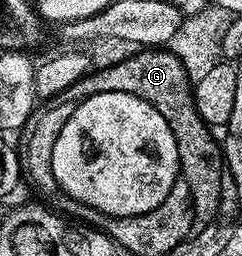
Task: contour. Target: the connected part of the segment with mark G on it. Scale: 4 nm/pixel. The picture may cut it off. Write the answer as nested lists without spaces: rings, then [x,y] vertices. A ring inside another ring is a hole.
[[[140,48],[129,58],[120,58],[113,66],[104,66],[101,70],[93,69],[79,78],[73,86],[66,88],[65,99],[83,100],[102,92],[126,92],[149,102],[170,124],[174,140],[178,144],[180,161],[180,178],[186,184],[188,195],[192,198],[192,216],[197,227],[210,224],[220,212],[222,180],[226,177],[224,152],[218,138],[215,138],[213,127],[207,126],[198,116],[194,104],[193,79],[178,56],[167,48]]]

